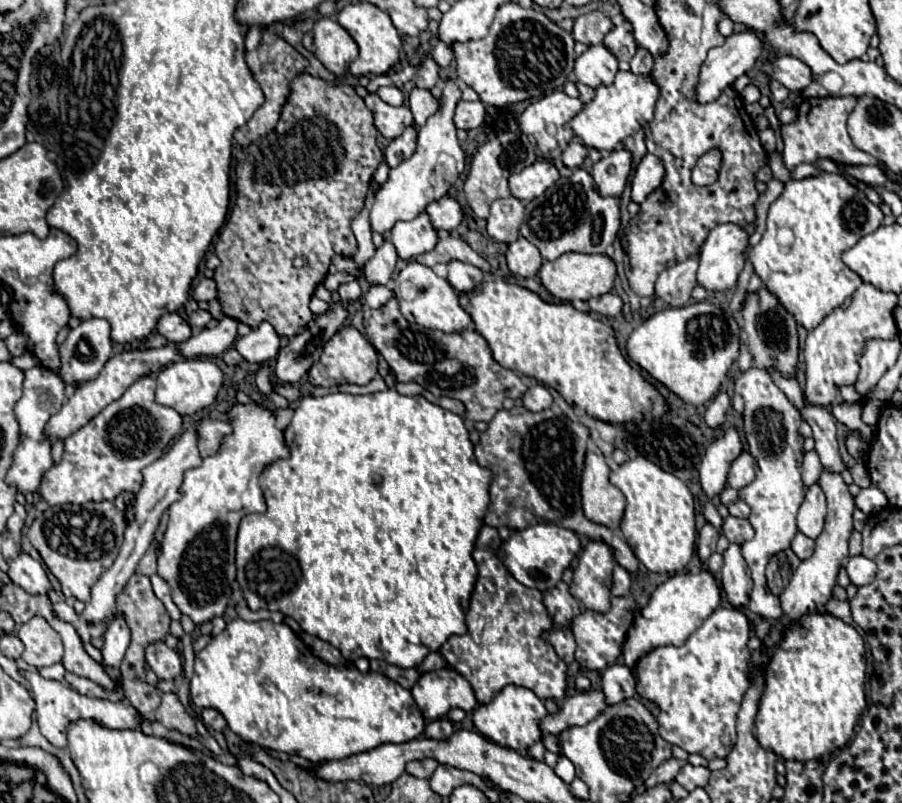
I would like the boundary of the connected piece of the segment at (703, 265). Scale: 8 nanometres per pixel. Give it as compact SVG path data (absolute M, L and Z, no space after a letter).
M721 224L713 228L705 238L701 252L699 252L699 270L697 270L697 284L711 292L723 292L737 284L737 276L743 270L745 258L743 250L747 248L747 234L735 224Z

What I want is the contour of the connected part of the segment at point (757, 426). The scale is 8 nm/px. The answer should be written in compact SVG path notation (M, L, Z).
M751 368L735 380L735 392L745 400L743 410L743 430L749 446L749 454L757 462L757 478L739 490L739 498L751 506L749 522L755 528L755 538L741 544L741 554L751 570L753 590L749 596L749 610L777 620L781 616L779 598L765 590L765 566L773 554L787 550L791 546L797 530L797 510L805 496L805 484L801 480L801 462L803 462L803 436L799 434L801 414L787 400L787 396L775 386L767 370Z

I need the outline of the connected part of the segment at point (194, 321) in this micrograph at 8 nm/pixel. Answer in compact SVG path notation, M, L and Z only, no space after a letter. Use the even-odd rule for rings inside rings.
M195 310L193 314L191 314L191 318L189 318L189 324L193 326L193 328L205 328L205 324L211 320L211 314L207 312L207 310Z

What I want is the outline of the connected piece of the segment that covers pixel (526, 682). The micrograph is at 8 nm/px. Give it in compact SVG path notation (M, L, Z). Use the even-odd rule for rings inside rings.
M485 524L479 532L475 552L473 552L473 558L479 566L479 578L471 596L469 612L467 612L467 634L461 636L459 640L449 640L439 652L473 686L479 704L489 704L493 696L499 690L503 690L507 684L519 684L519 686L531 688L541 700L547 700L547 698L563 700L565 688L567 688L567 664L543 640L543 632L551 626L551 618L547 616L547 610L541 602L541 592L519 584L511 576L511 572L505 568L505 564L497 556L499 546L501 546L501 540L499 540L497 530Z

